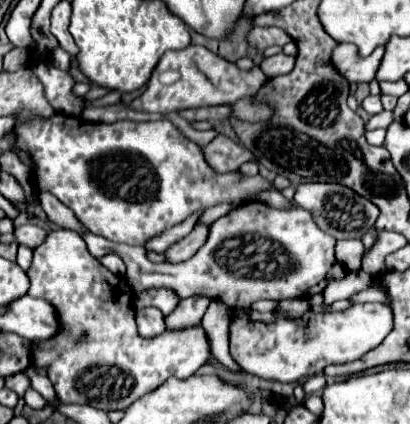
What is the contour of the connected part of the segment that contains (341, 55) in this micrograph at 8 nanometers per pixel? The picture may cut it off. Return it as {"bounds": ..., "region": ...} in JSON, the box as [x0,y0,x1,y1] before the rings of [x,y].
{"bounds":[333,44,385,82],"region":[[[339,44],[333,50],[333,64],[349,82],[369,82],[375,78],[375,72],[381,64],[383,54],[385,54],[385,48],[379,46],[367,58],[363,58],[357,52],[357,46]]]}

